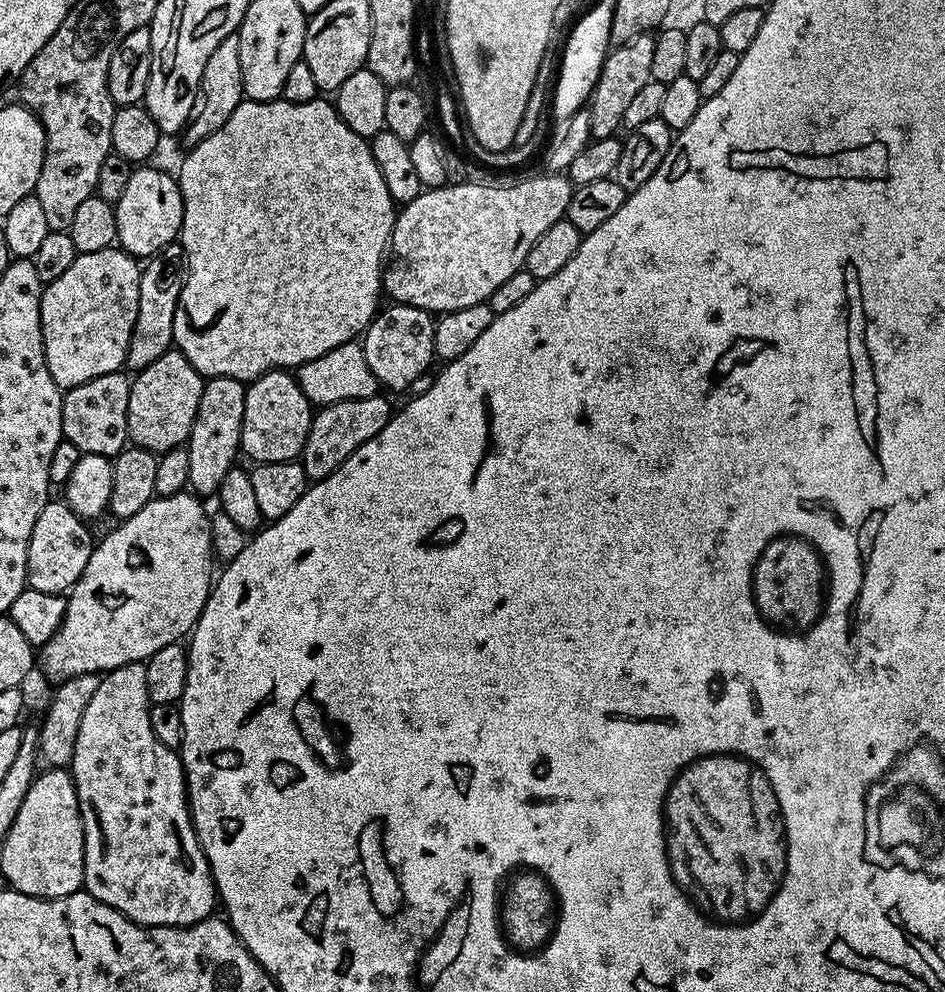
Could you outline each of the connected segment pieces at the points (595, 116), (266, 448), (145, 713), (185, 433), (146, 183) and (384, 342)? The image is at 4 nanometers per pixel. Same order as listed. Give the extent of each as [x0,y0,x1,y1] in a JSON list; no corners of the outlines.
[[586,34,656,140],[240,370,314,464],[70,663,218,928],[129,350,205,454],[114,166,184,258],[362,303,434,392]]

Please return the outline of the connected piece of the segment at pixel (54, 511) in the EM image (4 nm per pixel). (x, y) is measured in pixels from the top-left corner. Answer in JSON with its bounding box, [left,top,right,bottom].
[27,499,94,594]

